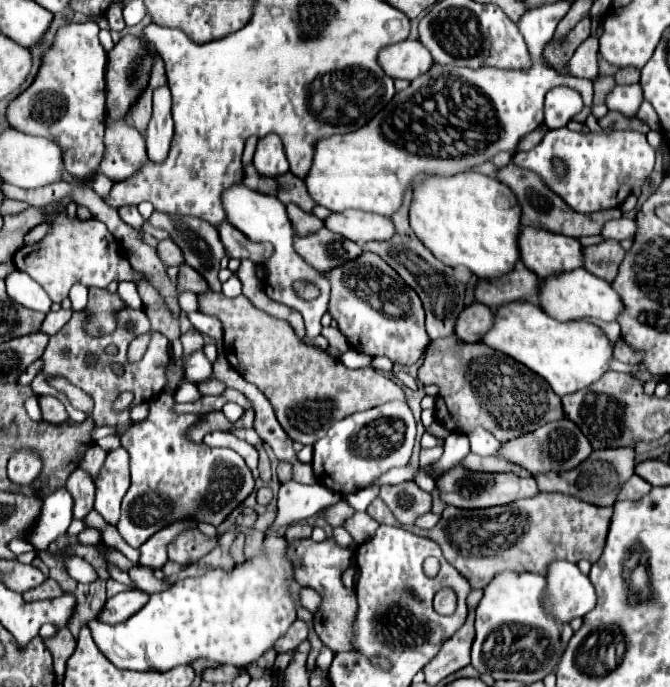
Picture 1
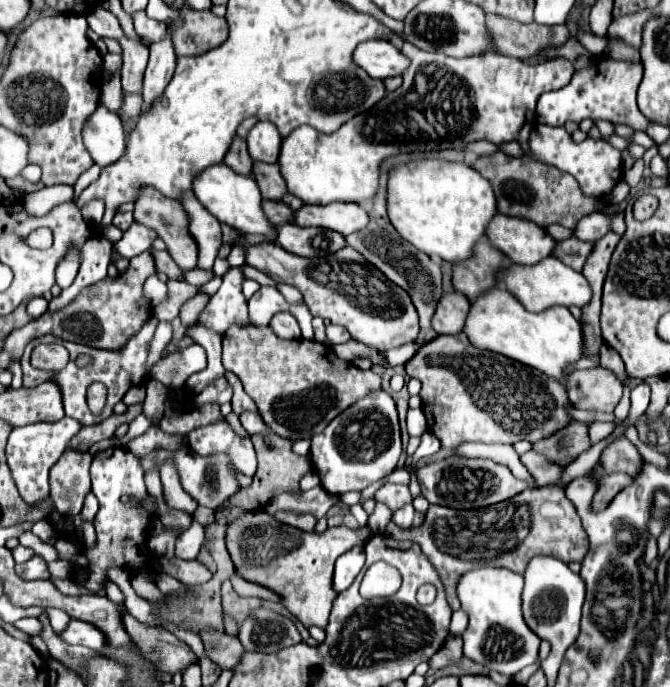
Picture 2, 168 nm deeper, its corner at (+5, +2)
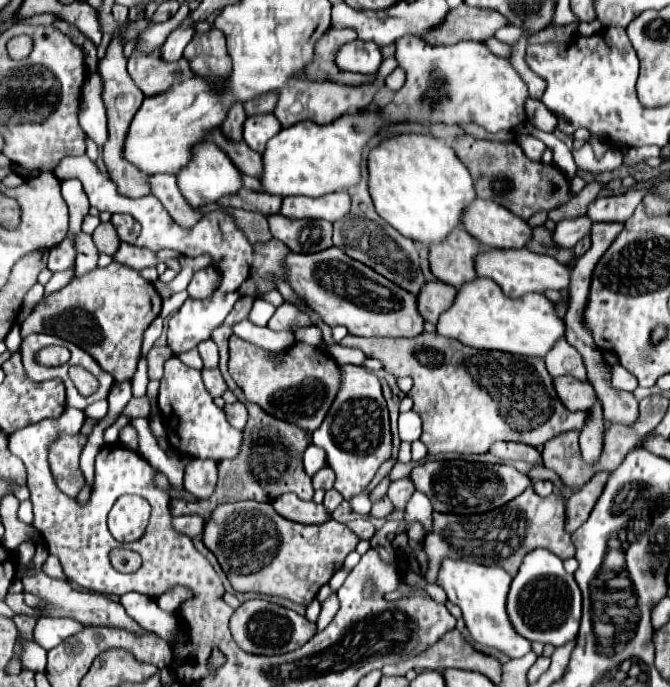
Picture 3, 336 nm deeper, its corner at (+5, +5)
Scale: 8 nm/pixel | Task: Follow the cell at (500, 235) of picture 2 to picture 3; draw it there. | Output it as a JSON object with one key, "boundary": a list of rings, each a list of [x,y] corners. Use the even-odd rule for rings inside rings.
{"boundary":[[[473,200],[461,220],[465,230],[487,248],[523,248],[531,238],[531,226],[493,200]]]}

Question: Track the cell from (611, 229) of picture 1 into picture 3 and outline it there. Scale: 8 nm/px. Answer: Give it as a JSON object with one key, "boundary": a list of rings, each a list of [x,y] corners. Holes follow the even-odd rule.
{"boundary":[[[587,216],[575,220],[561,220],[553,228],[553,242],[561,248],[573,248],[587,232],[591,232],[591,220]]]}

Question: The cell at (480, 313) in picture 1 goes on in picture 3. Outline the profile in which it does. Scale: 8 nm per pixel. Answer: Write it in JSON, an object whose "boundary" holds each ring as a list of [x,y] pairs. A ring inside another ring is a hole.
{"boundary":[[[425,282],[421,286],[421,292],[417,296],[417,304],[419,304],[419,312],[427,322],[437,322],[439,314],[445,312],[453,300],[455,300],[457,290],[445,282]]]}

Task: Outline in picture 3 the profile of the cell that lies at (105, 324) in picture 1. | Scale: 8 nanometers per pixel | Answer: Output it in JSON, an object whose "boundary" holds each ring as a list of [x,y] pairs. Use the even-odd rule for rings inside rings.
{"boundary":[[[111,262],[107,268],[95,268],[85,276],[73,278],[65,288],[49,294],[23,320],[21,338],[43,332],[65,338],[87,350],[95,362],[109,372],[115,382],[131,380],[141,358],[145,328],[159,316],[161,296],[155,286],[139,276],[137,270]]]}

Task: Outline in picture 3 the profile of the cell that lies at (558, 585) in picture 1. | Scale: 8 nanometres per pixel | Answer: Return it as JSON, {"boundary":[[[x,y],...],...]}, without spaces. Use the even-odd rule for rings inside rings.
{"boundary":[[[533,550],[523,558],[519,572],[511,582],[507,610],[509,620],[513,620],[513,628],[517,628],[519,636],[539,640],[543,644],[563,646],[579,632],[581,592],[575,578],[565,572],[561,558],[549,550]]]}

